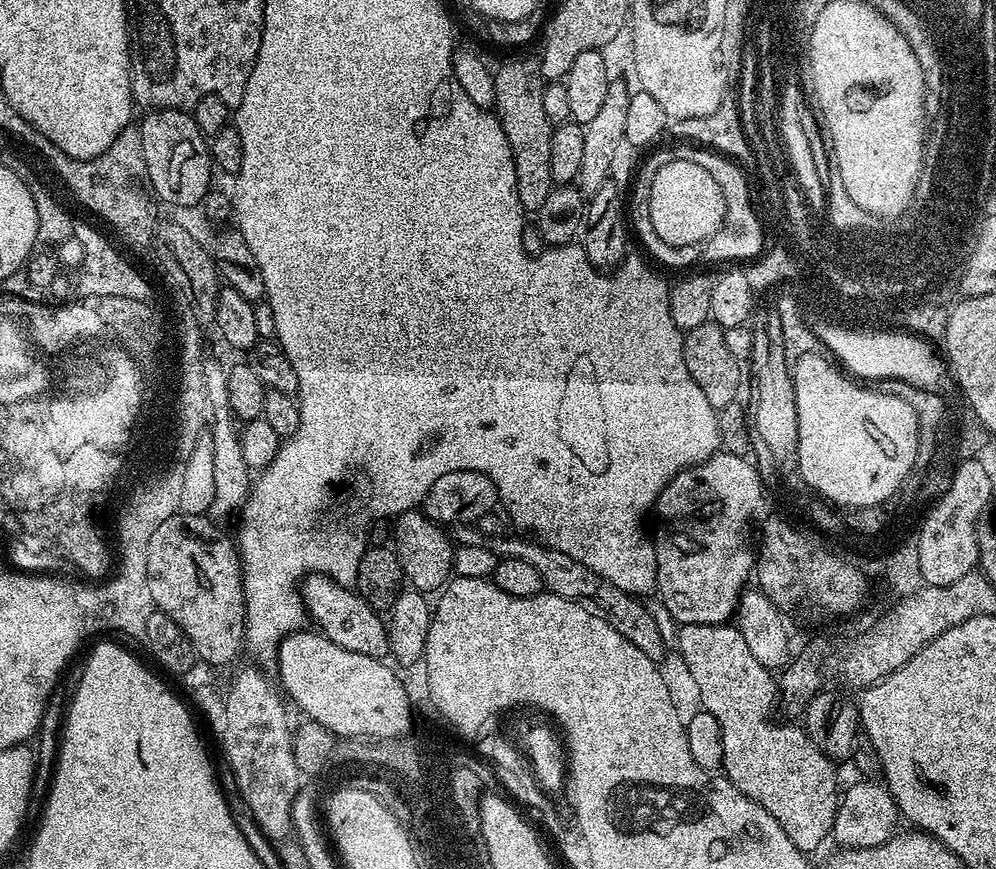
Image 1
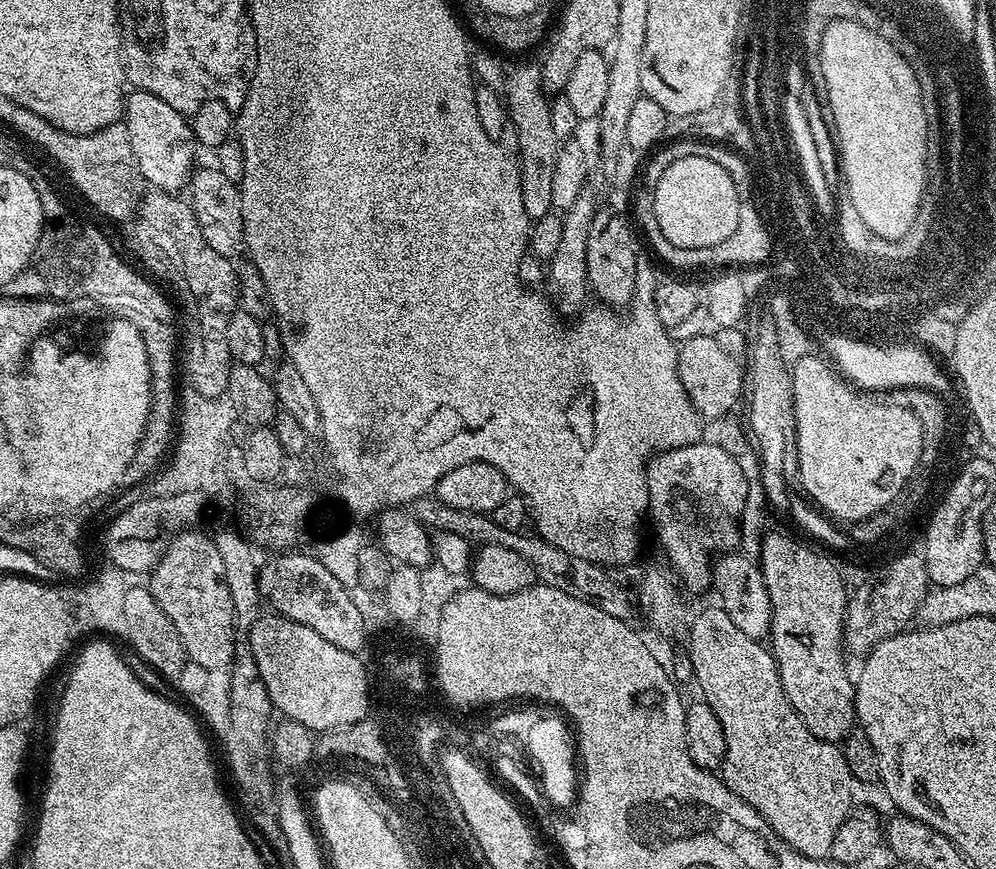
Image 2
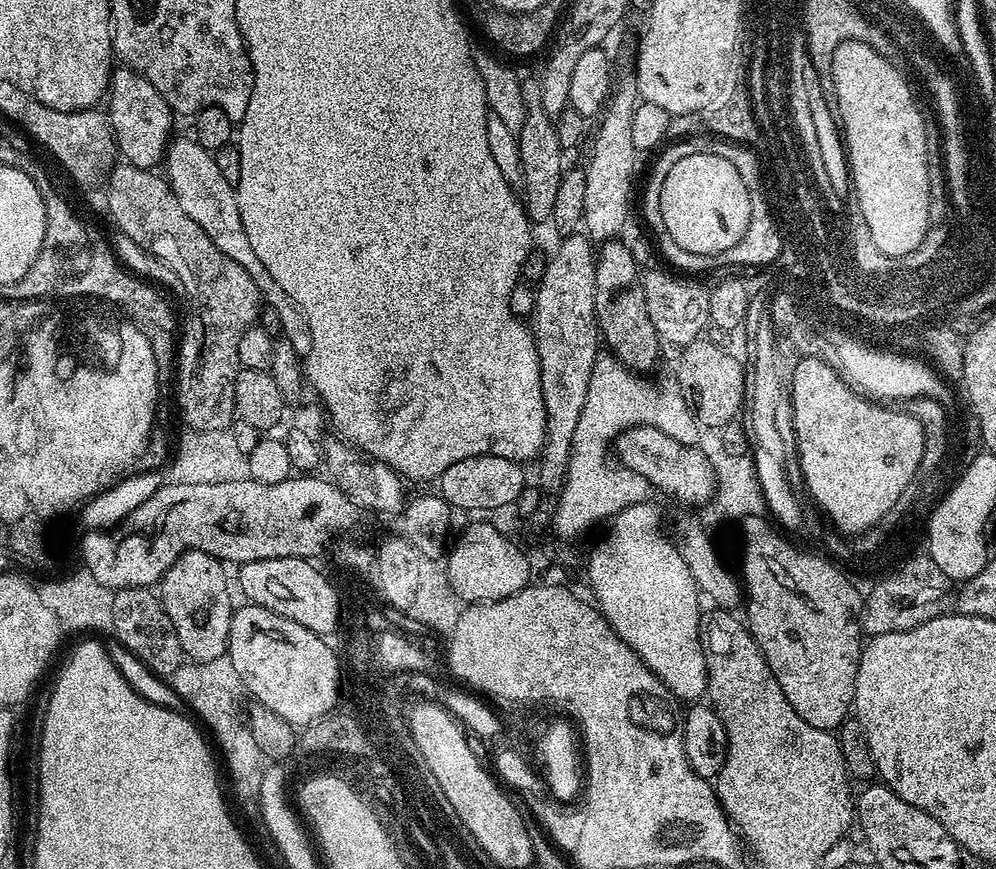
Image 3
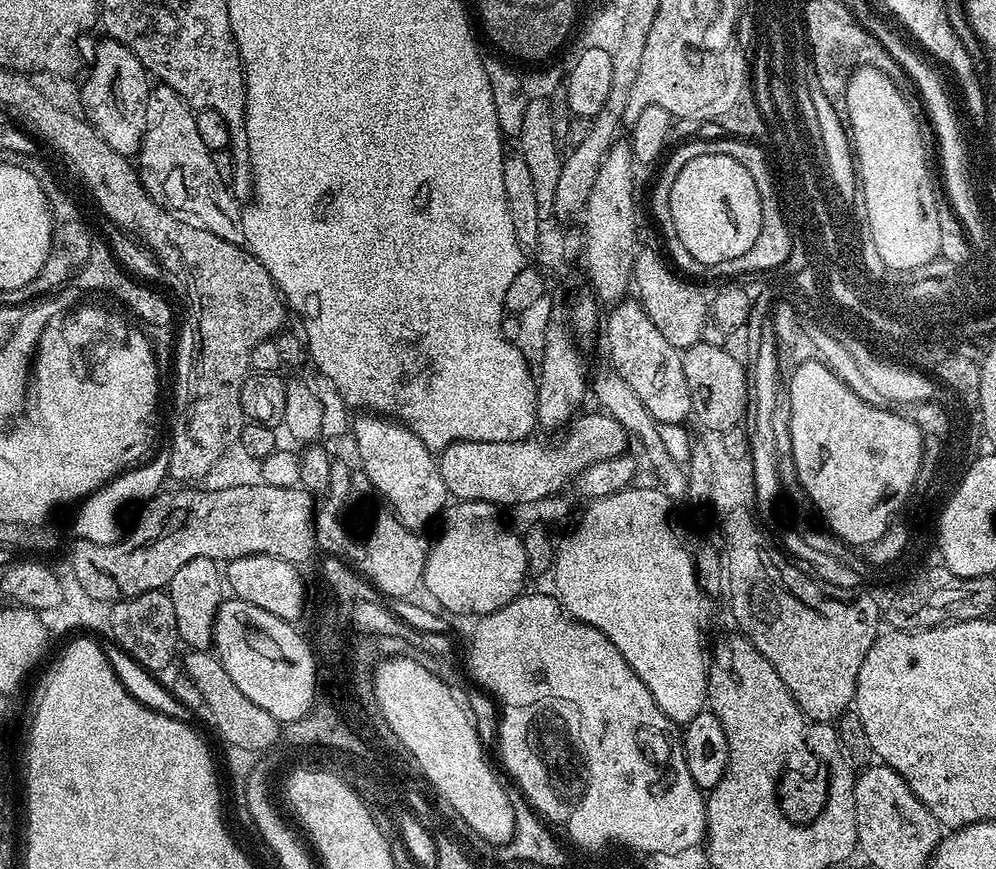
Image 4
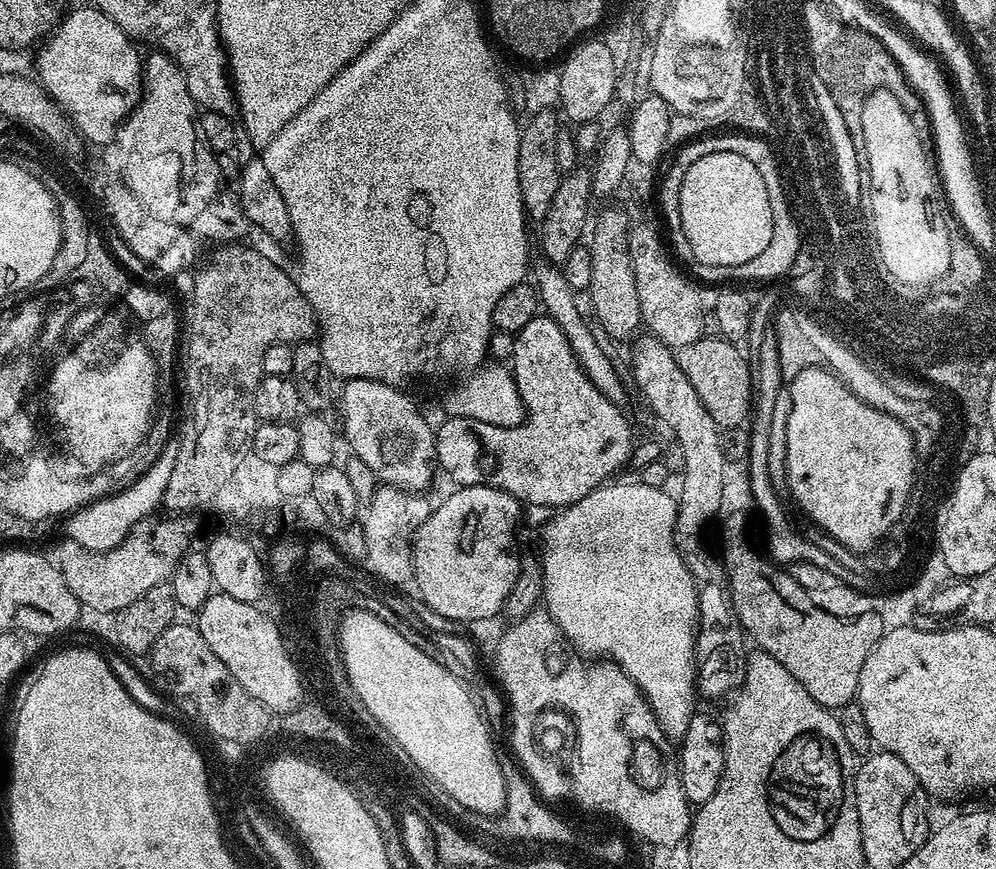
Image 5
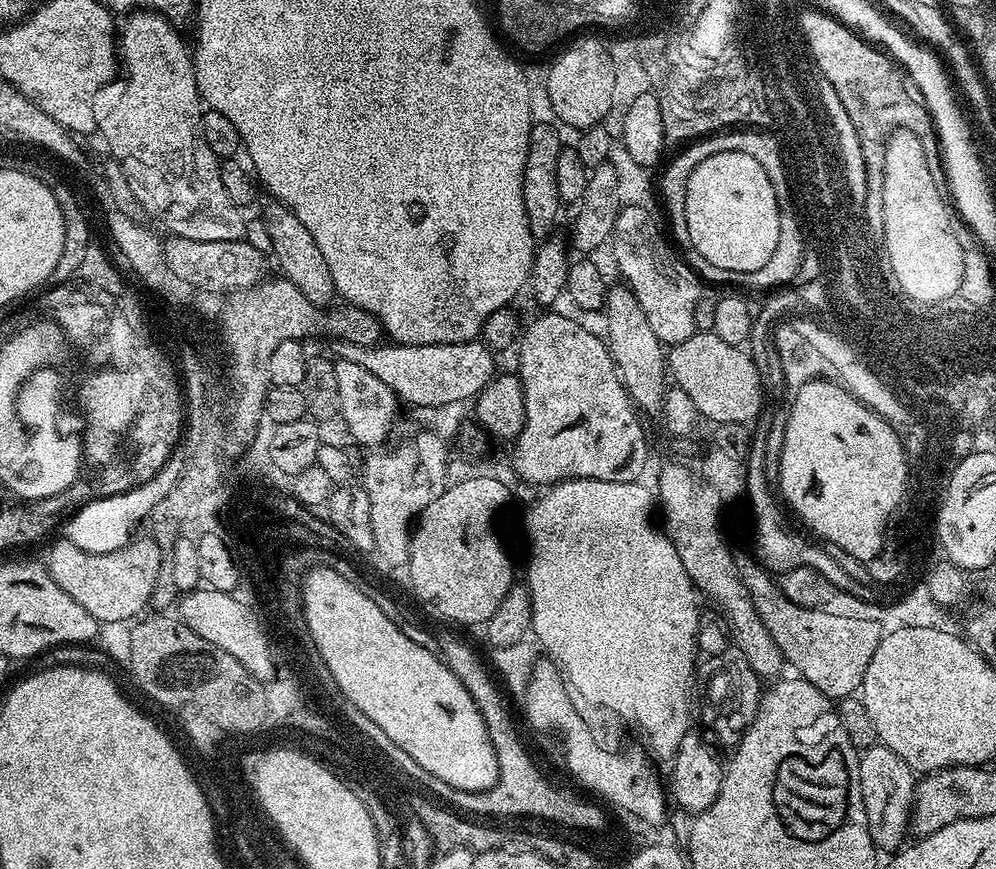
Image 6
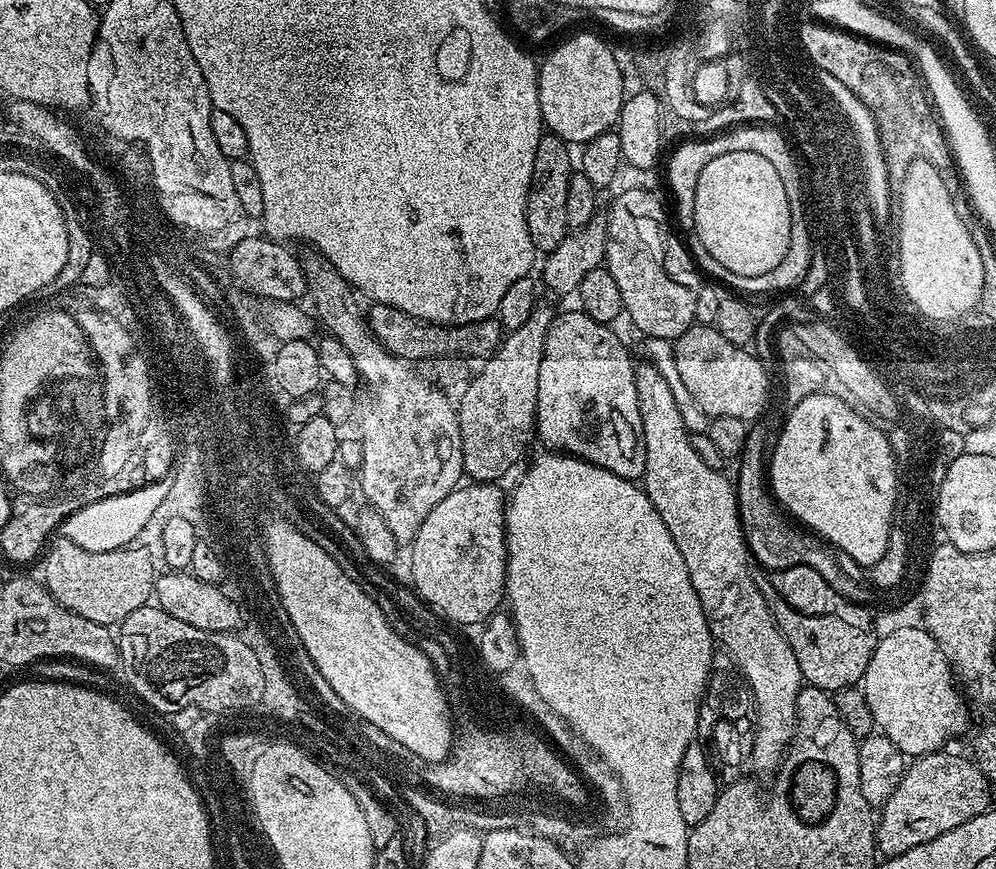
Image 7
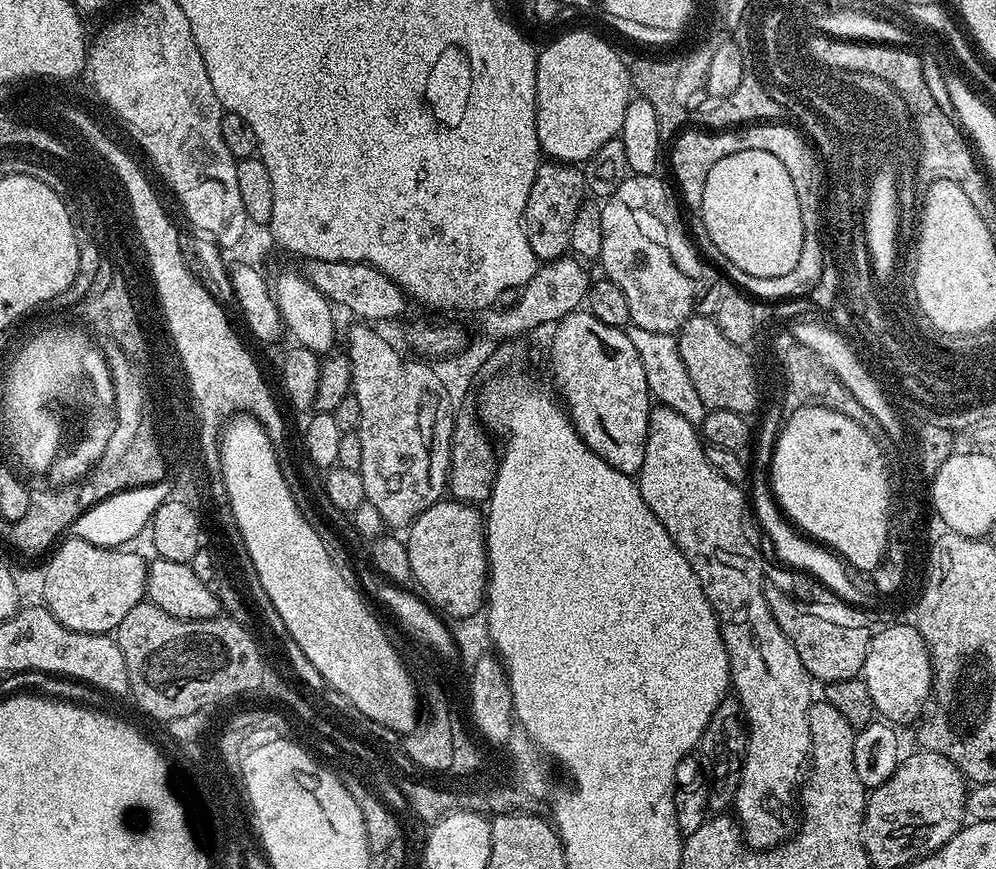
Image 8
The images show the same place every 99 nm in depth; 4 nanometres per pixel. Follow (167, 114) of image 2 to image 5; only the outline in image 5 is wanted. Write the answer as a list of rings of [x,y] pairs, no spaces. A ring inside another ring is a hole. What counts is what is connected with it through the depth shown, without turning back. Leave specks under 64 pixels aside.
[[[94,6],[76,8],[67,16],[68,13],[39,45],[34,56],[34,76],[54,103],[66,109],[75,131],[89,145],[107,146],[140,101],[142,52],[140,56],[141,49],[118,22]]]

